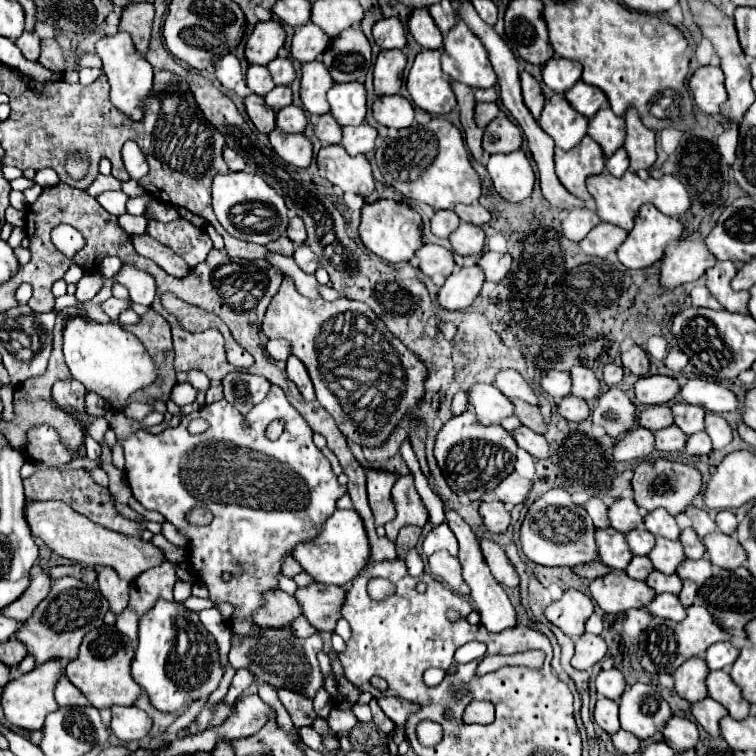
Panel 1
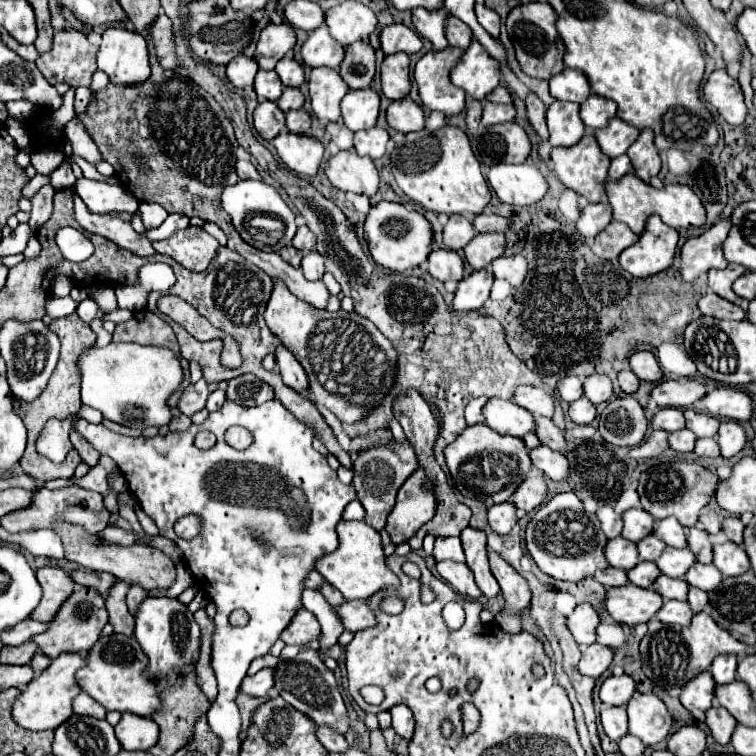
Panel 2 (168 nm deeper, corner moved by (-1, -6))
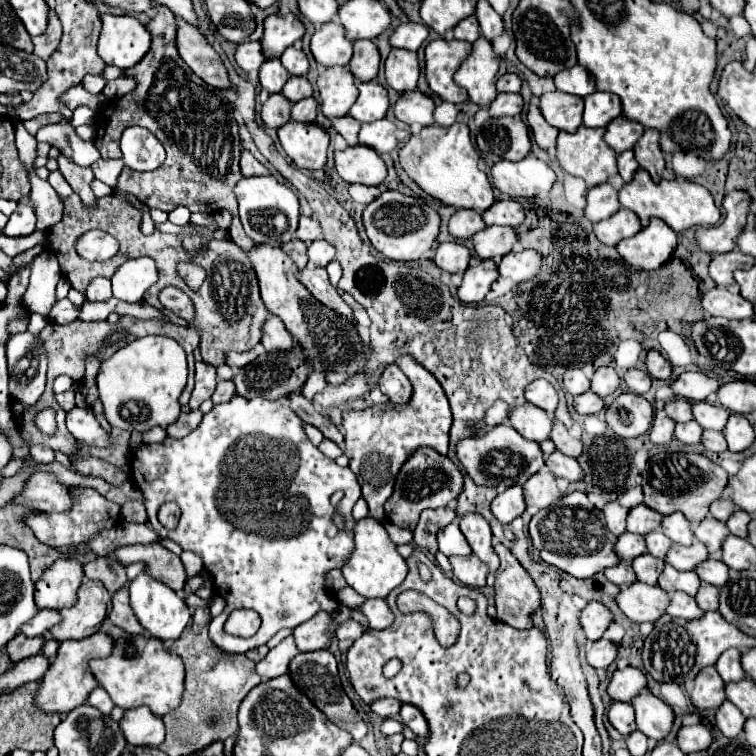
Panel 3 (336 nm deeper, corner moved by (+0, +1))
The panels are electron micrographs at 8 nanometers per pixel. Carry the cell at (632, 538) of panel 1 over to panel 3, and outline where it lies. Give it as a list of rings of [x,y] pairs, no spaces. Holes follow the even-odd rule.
[[[654,529],[654,531],[648,533],[644,539],[646,539],[648,553],[654,555],[654,557],[660,557],[660,559],[666,555],[666,551],[668,551],[670,545],[672,545],[672,541],[670,541],[660,529]]]

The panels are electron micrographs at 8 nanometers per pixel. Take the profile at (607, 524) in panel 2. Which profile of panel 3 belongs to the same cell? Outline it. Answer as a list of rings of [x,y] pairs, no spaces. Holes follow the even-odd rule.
[[[610,501],[604,507],[606,525],[614,535],[622,535],[626,531],[626,515],[628,515],[628,509],[622,507],[618,501]]]

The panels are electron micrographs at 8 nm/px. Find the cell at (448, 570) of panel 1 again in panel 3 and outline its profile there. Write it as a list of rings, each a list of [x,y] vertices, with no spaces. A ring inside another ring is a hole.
[[[466,555],[466,557],[448,557],[450,559],[450,565],[452,565],[452,573],[454,577],[462,583],[462,585],[468,585],[468,587],[474,587],[474,589],[480,589],[486,585],[486,573],[488,573],[488,567],[476,557],[476,555]]]

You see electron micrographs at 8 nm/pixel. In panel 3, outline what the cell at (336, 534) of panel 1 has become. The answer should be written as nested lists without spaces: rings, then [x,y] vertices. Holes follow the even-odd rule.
[[[364,517],[364,519],[356,521],[356,525],[354,525],[354,551],[348,557],[348,561],[344,561],[340,571],[346,579],[346,583],[362,597],[384,599],[394,587],[398,587],[404,581],[408,567],[406,567],[404,559],[398,555],[396,545],[388,537],[384,525],[372,517]]]

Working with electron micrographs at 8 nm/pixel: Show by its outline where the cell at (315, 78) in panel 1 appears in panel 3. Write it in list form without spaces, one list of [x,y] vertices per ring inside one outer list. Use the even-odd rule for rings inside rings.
[[[320,67],[318,69],[320,107],[328,119],[344,117],[358,97],[354,75],[348,67]]]

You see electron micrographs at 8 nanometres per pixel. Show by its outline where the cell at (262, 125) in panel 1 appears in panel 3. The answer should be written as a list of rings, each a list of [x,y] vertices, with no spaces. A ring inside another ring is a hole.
[[[270,95],[266,103],[262,103],[260,117],[266,127],[282,127],[290,121],[290,105],[284,95]]]

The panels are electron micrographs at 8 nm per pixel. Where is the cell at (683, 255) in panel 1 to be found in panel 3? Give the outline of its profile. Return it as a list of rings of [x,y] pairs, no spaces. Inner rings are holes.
[[[744,191],[726,193],[726,197],[722,201],[722,207],[726,211],[722,223],[718,227],[714,225],[714,227],[698,227],[696,229],[696,241],[698,241],[700,249],[710,255],[732,251],[736,247],[734,239],[740,235],[740,231],[746,225],[750,201],[752,201],[750,195]]]

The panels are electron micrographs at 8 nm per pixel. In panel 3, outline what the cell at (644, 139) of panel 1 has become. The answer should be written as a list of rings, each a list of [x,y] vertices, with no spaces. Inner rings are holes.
[[[646,129],[640,141],[634,145],[634,155],[636,161],[642,169],[646,169],[652,179],[658,183],[662,179],[664,171],[664,155],[658,145],[658,131],[656,129]]]

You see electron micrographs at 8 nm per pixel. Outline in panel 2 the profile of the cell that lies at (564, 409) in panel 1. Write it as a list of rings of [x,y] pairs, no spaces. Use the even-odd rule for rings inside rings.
[[[583,396],[583,398],[579,398],[577,402],[573,402],[569,406],[569,416],[577,424],[591,424],[595,420],[595,416],[597,416],[597,408],[589,398]]]

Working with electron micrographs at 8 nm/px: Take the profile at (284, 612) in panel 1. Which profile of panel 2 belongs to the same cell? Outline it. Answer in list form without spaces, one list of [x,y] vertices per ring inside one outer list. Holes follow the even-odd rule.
[[[301,608],[301,612],[297,612],[297,616],[293,618],[293,624],[289,624],[289,628],[285,628],[285,632],[281,634],[281,640],[285,644],[307,646],[311,640],[317,640],[319,636],[321,636],[321,626],[315,614]]]

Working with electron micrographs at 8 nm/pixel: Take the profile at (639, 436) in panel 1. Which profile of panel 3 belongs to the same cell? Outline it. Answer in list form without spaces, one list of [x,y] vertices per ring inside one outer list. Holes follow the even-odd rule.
[[[656,417],[652,427],[650,427],[650,441],[656,445],[662,443],[670,443],[672,441],[672,433],[674,433],[674,421],[670,417]]]

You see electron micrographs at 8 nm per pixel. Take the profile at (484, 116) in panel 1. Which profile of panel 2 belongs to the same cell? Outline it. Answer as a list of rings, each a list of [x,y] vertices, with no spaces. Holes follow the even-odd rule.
[[[485,102],[483,106],[483,124],[501,124],[501,122],[511,122],[515,118],[515,106],[513,104],[495,104],[495,102]]]

